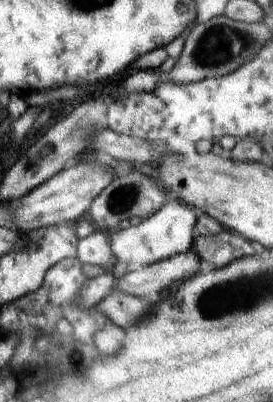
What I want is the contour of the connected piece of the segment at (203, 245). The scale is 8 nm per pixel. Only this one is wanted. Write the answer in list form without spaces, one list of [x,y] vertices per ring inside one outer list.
[[[222,230],[216,236],[200,236],[193,240],[191,250],[202,260],[206,269],[218,269],[242,256],[252,256],[254,250],[248,240],[238,234]]]

